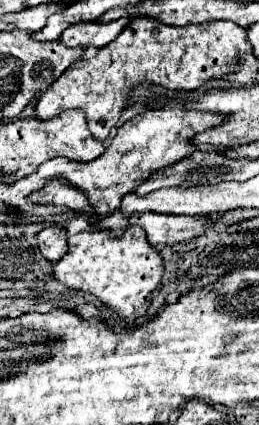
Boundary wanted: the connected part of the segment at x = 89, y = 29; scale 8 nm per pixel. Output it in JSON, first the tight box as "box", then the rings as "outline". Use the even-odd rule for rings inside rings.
{"box":[60,17,132,47],"outline":[[[122,17],[118,21],[110,21],[110,23],[80,23],[80,25],[74,25],[74,27],[68,27],[60,41],[70,45],[70,47],[104,47],[108,43],[112,43],[120,33],[122,29],[132,21],[132,17]]]}

